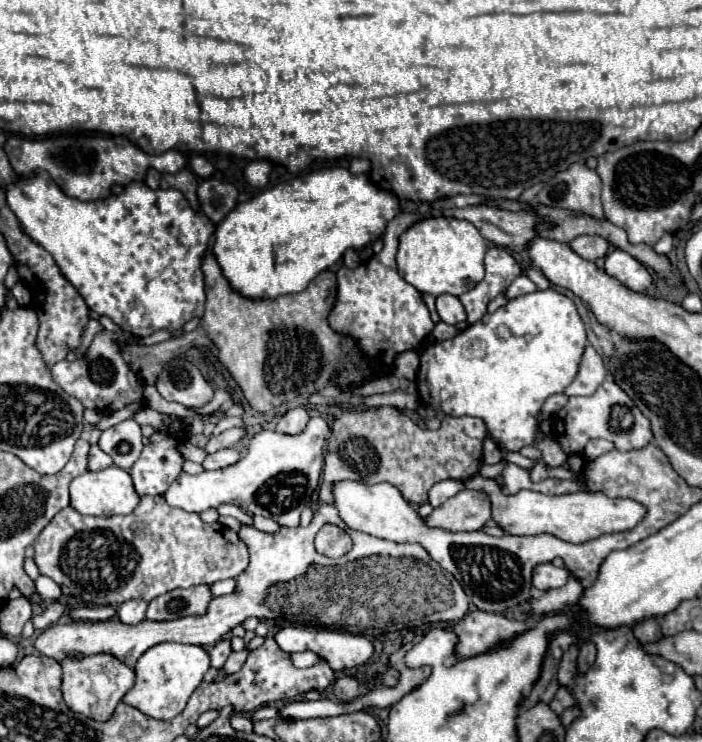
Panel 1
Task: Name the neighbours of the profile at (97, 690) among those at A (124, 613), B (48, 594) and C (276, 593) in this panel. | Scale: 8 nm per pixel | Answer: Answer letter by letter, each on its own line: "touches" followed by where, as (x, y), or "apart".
A: apart
B: apart
C: touches (98, 652)

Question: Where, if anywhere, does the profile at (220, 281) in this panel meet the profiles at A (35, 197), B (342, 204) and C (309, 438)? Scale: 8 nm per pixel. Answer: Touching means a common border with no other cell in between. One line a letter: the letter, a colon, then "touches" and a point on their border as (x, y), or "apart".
A: touches (204, 283)
B: touches (259, 297)
C: apart

